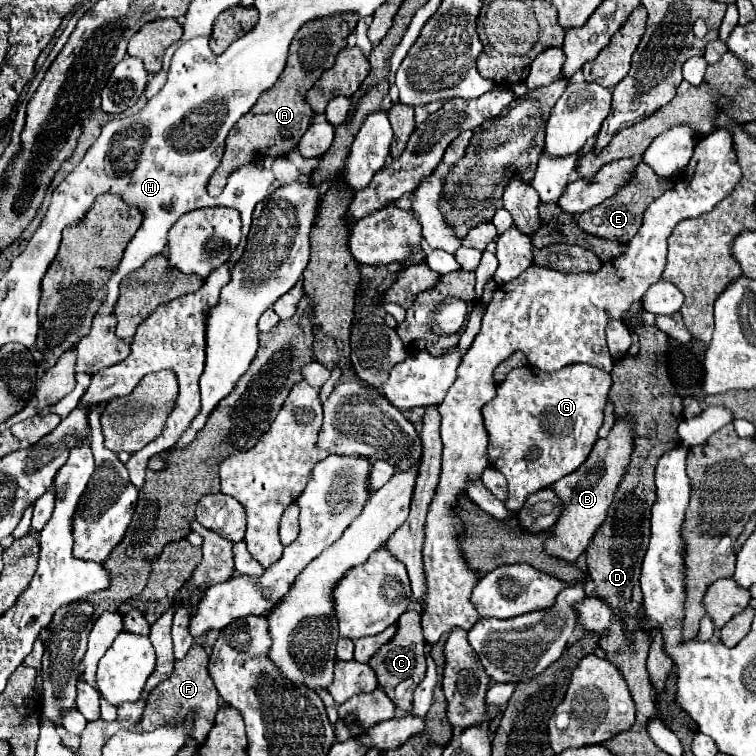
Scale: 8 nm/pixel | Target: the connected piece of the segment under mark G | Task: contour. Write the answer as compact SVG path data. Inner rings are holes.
M573 364L559 372L543 372L527 366L515 368L515 372L507 374L507 380L497 388L497 396L483 408L483 418L489 434L489 462L509 482L509 498L505 502L509 512L519 512L529 494L549 488L553 482L575 472L587 460L603 424L603 408L609 388L611 374L587 364Z

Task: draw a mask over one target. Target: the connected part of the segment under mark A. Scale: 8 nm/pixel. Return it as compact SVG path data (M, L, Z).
M355 14L333 16L327 20L307 22L295 34L291 48L289 48L287 66L281 72L275 86L269 88L257 100L257 104L251 108L251 112L247 116L243 116L243 120L239 120L239 124L235 124L235 128L229 132L227 142L225 142L223 160L207 184L207 192L211 196L219 196L219 192L227 184L229 174L235 172L237 168L255 164L257 160L265 160L265 158L287 156L291 150L297 148L299 138L307 132L307 128L313 120L313 110L305 102L305 96L315 86L315 82L321 78L321 74L333 66L337 52L343 46L347 46L347 36L355 30L355 24L357 24Z

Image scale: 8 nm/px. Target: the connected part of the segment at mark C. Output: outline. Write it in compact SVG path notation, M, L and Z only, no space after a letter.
M407 610L401 614L397 622L397 634L387 646L383 646L371 660L369 666L373 668L379 686L385 690L385 694L391 698L391 702L405 710L411 712L411 702L413 702L413 690L425 676L425 640L423 640L423 630L421 630L421 620L419 612Z

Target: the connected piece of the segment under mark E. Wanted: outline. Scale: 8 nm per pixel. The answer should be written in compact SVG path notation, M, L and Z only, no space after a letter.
M641 162L639 168L635 170L635 176L631 178L631 182L627 182L627 186L623 186L615 198L607 198L599 206L595 206L579 216L579 228L583 228L585 232L591 232L595 236L625 244L639 232L641 222L643 222L643 212L647 210L651 200L659 198L663 192L673 190L673 188L675 188L673 178L659 178L645 162Z

